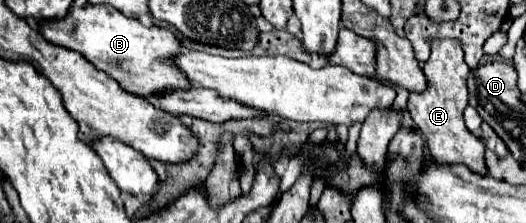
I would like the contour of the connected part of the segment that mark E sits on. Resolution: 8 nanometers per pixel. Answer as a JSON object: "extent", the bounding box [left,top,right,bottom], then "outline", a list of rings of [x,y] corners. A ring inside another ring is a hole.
{"extent":[408,40,486,174],"outline":[[[430,40],[432,54],[424,64],[424,76],[428,80],[428,88],[424,92],[410,92],[408,112],[414,124],[426,138],[426,144],[432,152],[432,158],[438,164],[466,164],[470,170],[478,174],[486,174],[484,164],[484,142],[470,134],[464,124],[464,108],[468,106],[468,64],[464,64],[464,50],[460,40]]]}

